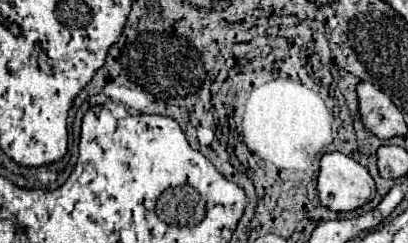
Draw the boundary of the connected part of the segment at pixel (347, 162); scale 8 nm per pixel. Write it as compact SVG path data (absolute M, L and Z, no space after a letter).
M330 152L320 158L318 196L324 208L332 212L350 212L364 206L376 196L376 184L374 184L374 178L368 174L368 170L360 162L356 162L354 158L342 152Z

